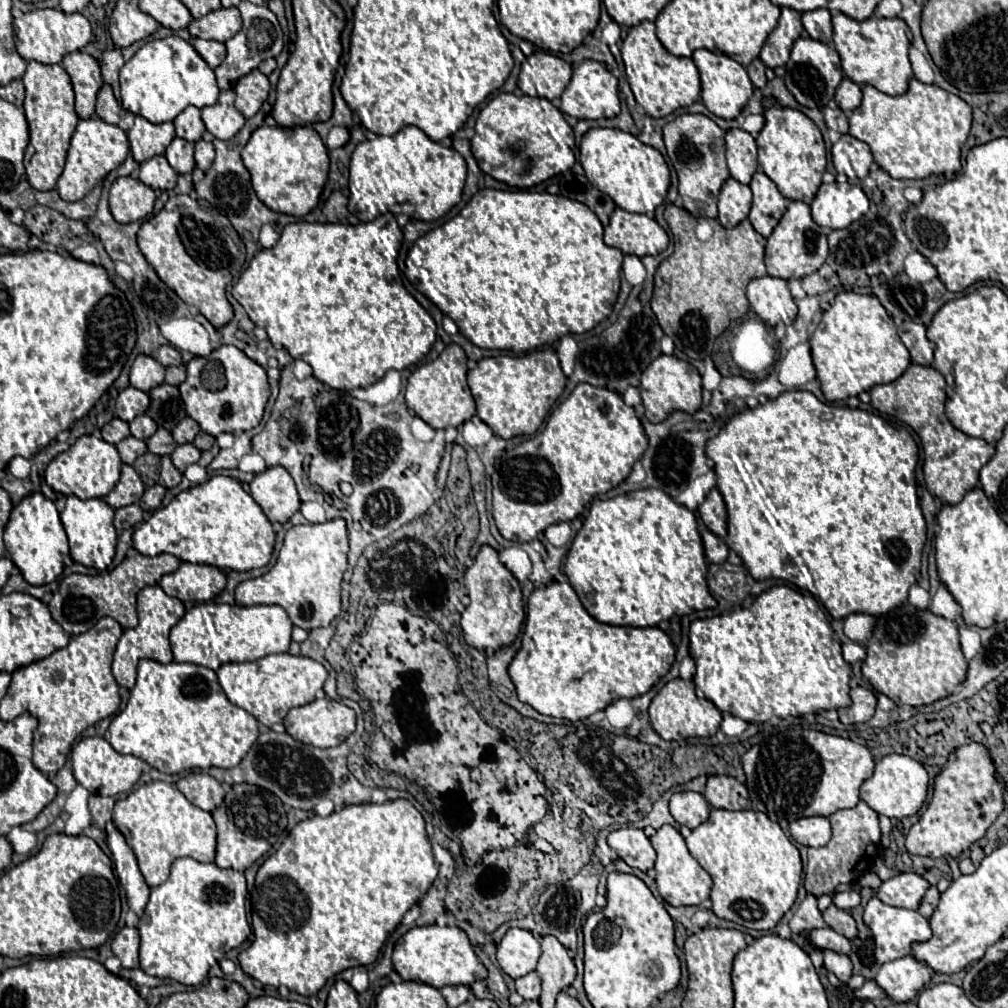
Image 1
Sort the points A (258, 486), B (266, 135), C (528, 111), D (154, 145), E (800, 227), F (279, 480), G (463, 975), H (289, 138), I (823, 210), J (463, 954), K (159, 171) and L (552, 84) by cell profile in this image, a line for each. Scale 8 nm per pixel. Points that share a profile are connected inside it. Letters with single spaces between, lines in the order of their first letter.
A F
B H
C
D
E
G J
I
K
L

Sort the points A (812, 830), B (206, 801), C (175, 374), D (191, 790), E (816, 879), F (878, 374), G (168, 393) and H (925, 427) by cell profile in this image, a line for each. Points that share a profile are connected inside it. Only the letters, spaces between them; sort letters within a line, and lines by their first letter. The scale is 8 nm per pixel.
A
B D
C
E
F
G
H

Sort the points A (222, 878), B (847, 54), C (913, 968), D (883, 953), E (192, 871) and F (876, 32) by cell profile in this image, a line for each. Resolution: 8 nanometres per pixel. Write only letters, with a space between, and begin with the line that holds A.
A E
B F
C
D

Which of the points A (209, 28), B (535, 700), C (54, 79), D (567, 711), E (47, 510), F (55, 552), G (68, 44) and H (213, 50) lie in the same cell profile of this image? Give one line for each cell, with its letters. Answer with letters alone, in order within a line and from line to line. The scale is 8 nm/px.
A
B D
C
E F
G
H

